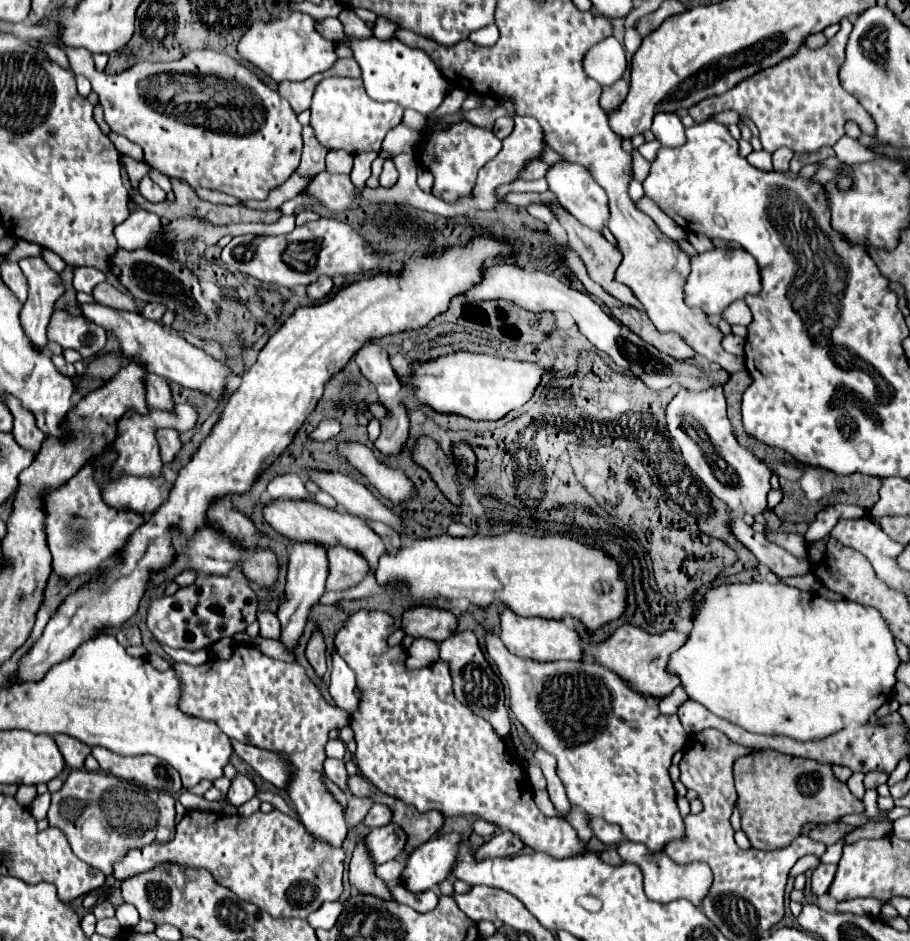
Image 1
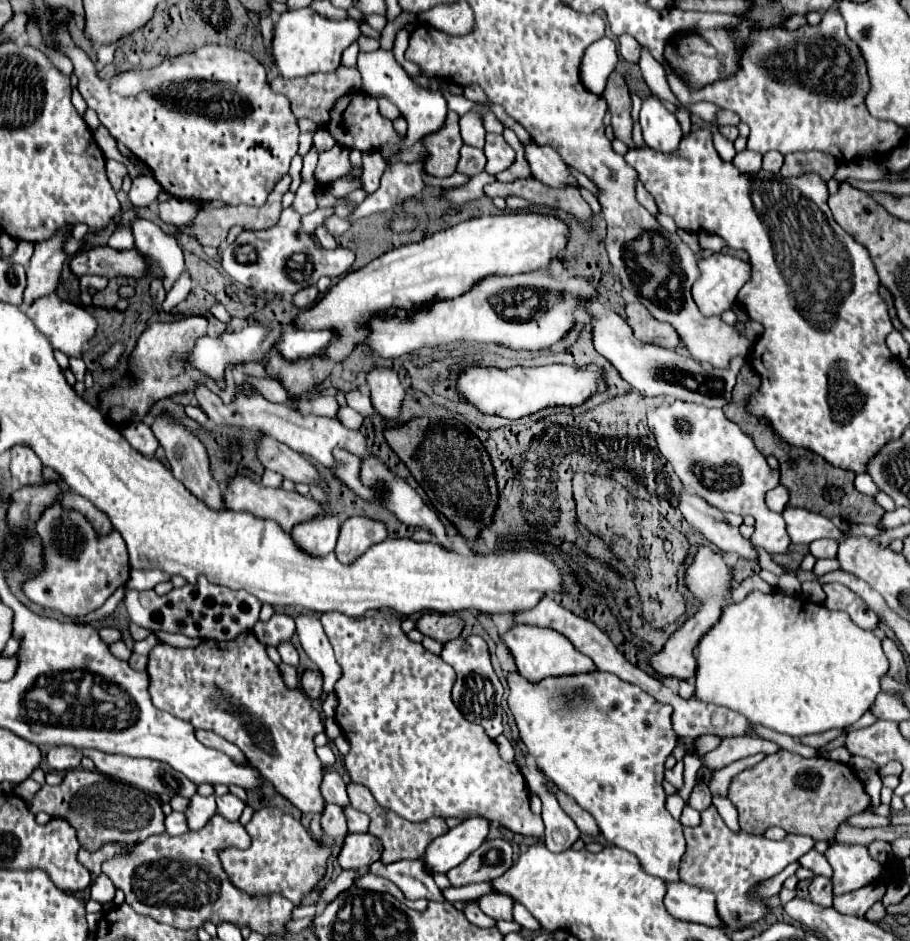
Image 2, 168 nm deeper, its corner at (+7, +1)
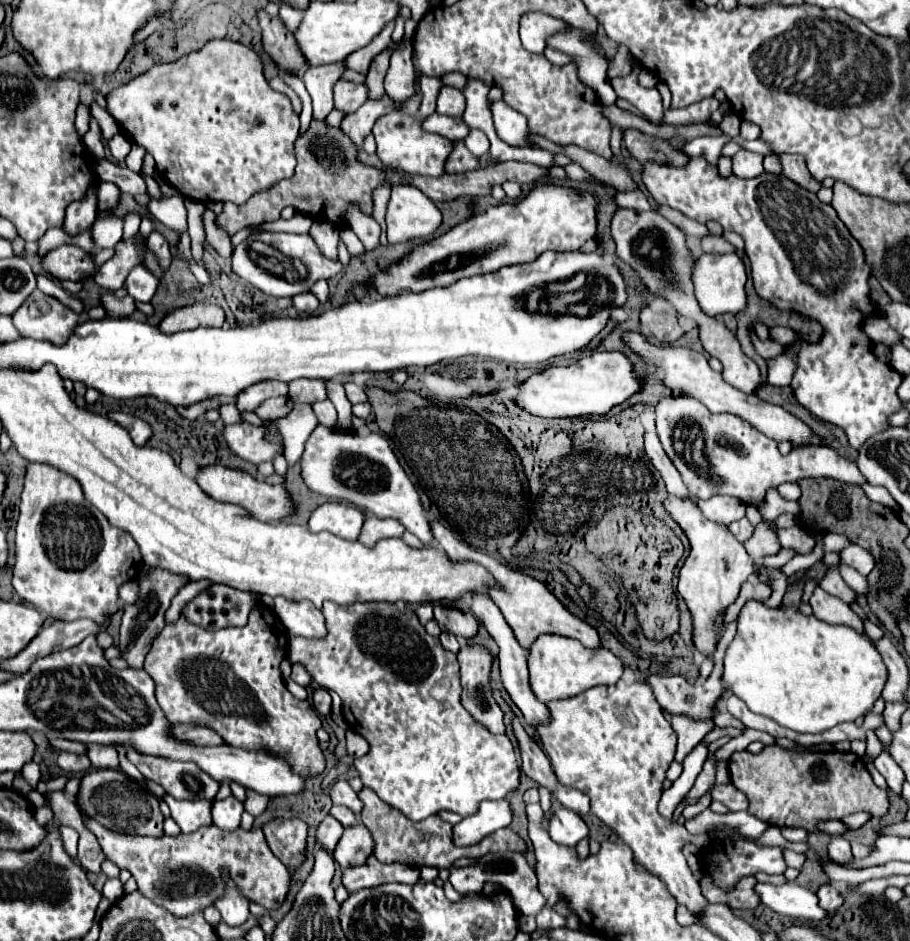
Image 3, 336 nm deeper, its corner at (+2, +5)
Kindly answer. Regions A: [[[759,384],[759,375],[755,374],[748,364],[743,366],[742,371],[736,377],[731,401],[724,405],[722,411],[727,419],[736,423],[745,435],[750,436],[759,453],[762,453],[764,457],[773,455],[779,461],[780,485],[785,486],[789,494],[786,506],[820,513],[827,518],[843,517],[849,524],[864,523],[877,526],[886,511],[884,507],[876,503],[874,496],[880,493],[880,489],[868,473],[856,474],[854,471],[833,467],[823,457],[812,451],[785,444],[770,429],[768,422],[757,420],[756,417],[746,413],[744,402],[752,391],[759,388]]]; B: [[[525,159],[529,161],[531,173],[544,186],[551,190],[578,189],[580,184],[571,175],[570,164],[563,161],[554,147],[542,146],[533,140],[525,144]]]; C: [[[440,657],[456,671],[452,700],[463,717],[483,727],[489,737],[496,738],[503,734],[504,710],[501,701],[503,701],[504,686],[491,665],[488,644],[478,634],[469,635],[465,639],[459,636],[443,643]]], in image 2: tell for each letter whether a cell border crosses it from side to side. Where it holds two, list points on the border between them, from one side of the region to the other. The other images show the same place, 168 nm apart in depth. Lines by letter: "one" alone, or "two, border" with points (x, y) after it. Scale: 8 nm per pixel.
A: two, border (856, 474), (853, 484), (861, 492), (873, 496)
B: one
C: one

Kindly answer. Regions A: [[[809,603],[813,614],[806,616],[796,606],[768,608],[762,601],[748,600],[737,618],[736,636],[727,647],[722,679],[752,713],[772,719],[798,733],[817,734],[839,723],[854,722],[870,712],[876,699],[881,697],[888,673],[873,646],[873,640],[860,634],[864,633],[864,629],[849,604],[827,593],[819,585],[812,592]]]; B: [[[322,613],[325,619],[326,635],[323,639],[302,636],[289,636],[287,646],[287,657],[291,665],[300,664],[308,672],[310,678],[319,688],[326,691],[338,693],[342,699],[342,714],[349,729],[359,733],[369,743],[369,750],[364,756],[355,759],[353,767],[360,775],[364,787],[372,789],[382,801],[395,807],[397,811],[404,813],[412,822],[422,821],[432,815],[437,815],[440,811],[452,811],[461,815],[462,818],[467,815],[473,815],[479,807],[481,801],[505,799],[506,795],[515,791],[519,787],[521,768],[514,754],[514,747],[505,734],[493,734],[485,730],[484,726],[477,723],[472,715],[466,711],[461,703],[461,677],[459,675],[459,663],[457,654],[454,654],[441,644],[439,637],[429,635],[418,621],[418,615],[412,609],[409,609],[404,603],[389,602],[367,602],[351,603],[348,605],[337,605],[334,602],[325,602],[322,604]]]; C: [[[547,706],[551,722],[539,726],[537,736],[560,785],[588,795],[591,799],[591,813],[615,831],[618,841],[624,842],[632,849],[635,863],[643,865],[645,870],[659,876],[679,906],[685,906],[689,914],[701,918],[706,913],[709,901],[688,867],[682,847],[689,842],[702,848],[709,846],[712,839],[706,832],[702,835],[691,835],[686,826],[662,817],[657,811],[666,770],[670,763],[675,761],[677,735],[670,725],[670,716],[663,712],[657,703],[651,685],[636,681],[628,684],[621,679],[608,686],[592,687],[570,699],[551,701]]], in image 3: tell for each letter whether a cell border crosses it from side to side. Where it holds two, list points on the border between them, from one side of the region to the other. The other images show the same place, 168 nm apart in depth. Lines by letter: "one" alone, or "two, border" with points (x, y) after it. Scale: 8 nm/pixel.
A: two, border (812, 614), (820, 621), (825, 621), (830, 625), (850, 626), (859, 634)
B: one
C: one

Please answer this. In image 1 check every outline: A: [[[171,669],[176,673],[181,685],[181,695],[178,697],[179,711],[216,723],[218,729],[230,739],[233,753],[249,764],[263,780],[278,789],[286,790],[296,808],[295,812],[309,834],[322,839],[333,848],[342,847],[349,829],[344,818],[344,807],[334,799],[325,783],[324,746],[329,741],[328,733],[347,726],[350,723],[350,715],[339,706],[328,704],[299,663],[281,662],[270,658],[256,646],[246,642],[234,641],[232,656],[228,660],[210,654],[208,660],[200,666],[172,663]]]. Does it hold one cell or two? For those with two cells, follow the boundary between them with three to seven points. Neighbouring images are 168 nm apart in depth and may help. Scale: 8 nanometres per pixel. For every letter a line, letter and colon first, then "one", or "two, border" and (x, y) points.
A: two, border (230, 739), (247, 742), (282, 756), (292, 769), (285, 788)

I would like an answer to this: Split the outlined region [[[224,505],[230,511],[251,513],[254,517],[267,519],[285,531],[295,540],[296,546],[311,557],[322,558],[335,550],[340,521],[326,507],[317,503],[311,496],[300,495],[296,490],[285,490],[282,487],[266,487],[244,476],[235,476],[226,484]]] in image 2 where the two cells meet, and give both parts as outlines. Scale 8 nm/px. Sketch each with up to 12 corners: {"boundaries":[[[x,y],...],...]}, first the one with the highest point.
{"boundaries":[[[244,476],[226,484],[224,505],[293,527],[326,507],[296,490]],[[331,513],[293,527],[311,557],[335,550],[340,521]]]}

